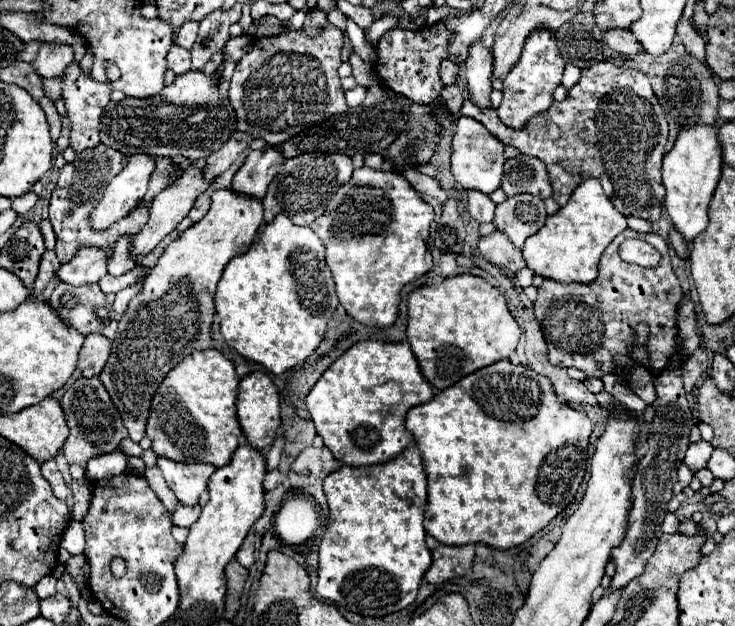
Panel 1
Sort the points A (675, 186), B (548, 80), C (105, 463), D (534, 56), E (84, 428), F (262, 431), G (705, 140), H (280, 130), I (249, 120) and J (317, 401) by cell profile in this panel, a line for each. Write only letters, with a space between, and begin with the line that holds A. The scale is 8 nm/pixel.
A G
B D
C
E
F
H I
J

